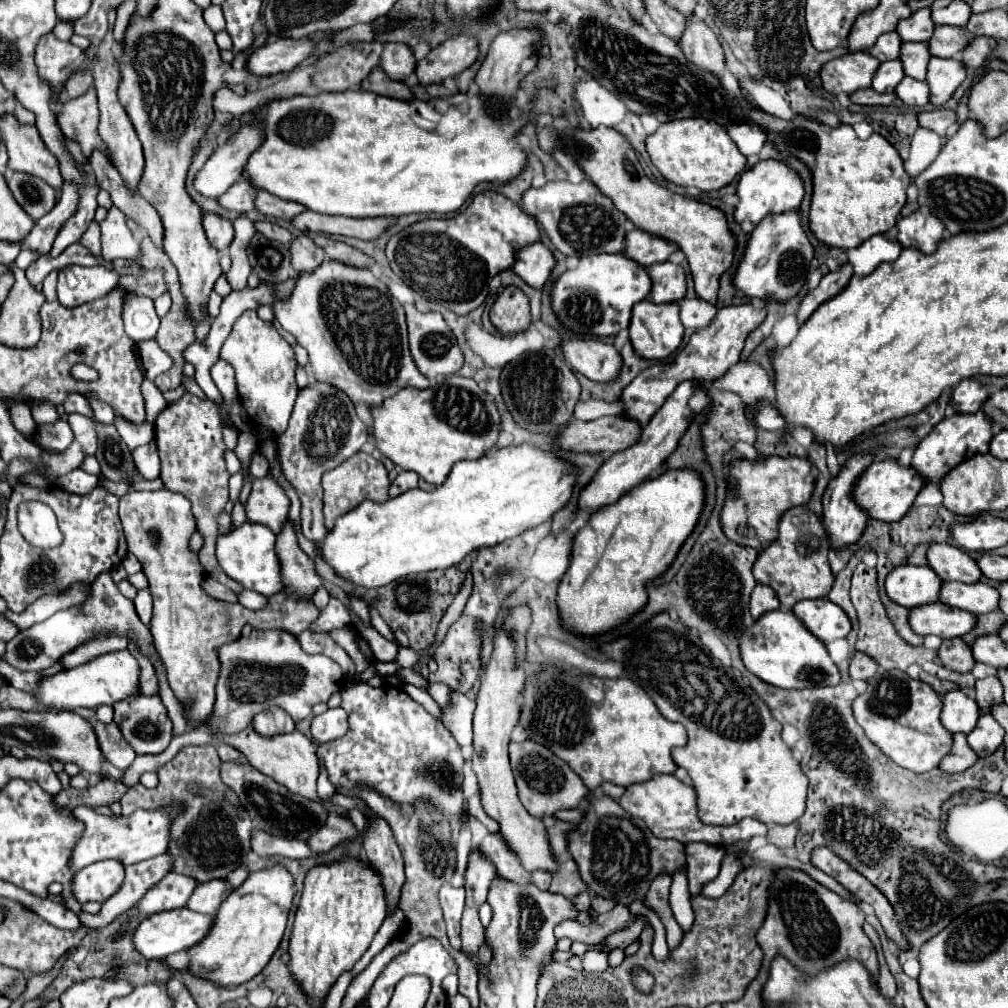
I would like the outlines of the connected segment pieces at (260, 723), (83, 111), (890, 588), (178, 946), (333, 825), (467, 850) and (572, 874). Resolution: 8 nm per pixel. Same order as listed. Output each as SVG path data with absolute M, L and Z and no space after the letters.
M277 706L263 710L259 714L255 714L253 718L253 728L265 736L273 736L273 734L285 734L285 732L293 732L295 730L295 722L289 718L289 714Z
M93 88L75 100L67 100L57 114L57 124L67 140L79 144L81 154L89 160L93 150L101 150L107 154L107 146L101 140L97 132L99 124L99 108L97 108L97 96L93 94Z
M899 566L891 570L885 578L887 596L905 608L925 606L929 602L937 602L937 590L941 588L941 580L929 566Z
M177 908L177 910L169 910L169 912L157 912L149 918L145 918L141 922L141 926L135 932L135 948L145 956L145 958L153 958L153 960L163 960L173 952L181 952L181 950L189 950L191 946L199 944L209 930L213 928L215 918L207 916L207 914L199 914L193 912L189 908Z
M329 814L329 822L317 834L313 834L313 838L309 838L307 842L317 852L329 852L339 844L353 842L355 838L357 838L357 830L351 820L345 820L337 814Z
M465 814L465 826L461 826L457 834L457 874L463 874L469 854L471 854L471 832L469 832L469 816Z
M567 860L565 864L559 866L557 874L555 874L553 880L551 880L549 890L551 890L553 894L563 894L565 898L571 898L571 896L575 896L575 894L579 894L579 892L585 890L585 884L583 884L583 880L579 878L577 864L575 864L573 860Z

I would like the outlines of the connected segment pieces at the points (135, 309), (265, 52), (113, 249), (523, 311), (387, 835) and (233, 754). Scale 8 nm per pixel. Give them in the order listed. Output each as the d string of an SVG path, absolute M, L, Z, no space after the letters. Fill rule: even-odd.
M129 298L125 302L123 322L127 334L137 340L155 340L155 334L159 330L159 316L153 308L153 300L149 298Z
M283 38L277 42L269 42L251 54L247 68L257 76L291 72L305 58L311 56L313 48L315 42L311 38Z
M111 206L107 218L101 222L101 256L105 260L135 260L139 256L139 242L129 232L125 220L125 214L117 206Z
M507 286L495 300L491 314L493 326L499 334L519 334L525 332L531 324L529 298L515 286Z
M383 818L369 822L369 830L363 834L363 848L367 852L367 864L379 874L381 886L387 898L387 912L397 910L401 888L405 882L403 858L399 846Z
M219 744L217 746L217 752L219 752L221 762L229 762L229 760L239 760L241 758L241 752L239 750L233 750L231 746L225 746L225 744Z

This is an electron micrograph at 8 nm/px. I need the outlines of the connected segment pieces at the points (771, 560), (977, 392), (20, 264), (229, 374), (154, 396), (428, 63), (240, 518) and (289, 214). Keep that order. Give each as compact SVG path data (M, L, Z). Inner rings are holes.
M805 506L791 508L789 512L785 512L785 516L779 522L779 538L759 554L753 566L753 576L759 582L751 592L751 604L749 604L753 620L757 620L765 612L779 610L779 600L781 600L781 610L791 610L799 600L825 598L833 588L833 580L835 580L827 560L829 550L831 548L829 548L827 532L823 528L821 518L815 512L811 512Z
M963 380L961 384L957 384L953 388L953 398L951 398L951 406L955 406L955 412L977 412L981 410L983 402L987 400L987 390L985 384L977 382L977 380Z
M23 244L18 257L11 266L26 270L32 262L35 262L39 257L40 255L37 254L37 252L29 250L29 248Z
M217 360L213 366L211 366L211 378L215 382L215 386L221 390L223 398L225 398L225 408L229 410L231 408L231 400L233 396L237 394L237 386L235 386L235 370L229 362L225 360Z
M147 378L143 380L141 390L143 390L145 406L147 406L147 420L149 420L151 424L155 424L155 418L159 416L159 412L161 412L161 410L165 410L167 402L165 402L165 398L163 398L161 390L159 390L151 380L147 380Z
M453 36L431 50L427 58L417 62L415 74L419 84L441 84L447 78L471 68L479 56L479 42L473 36Z
M237 500L235 502L235 506L233 506L233 512L231 512L231 528L225 528L225 530L219 530L219 534L225 534L225 532L231 532L231 530L235 530L235 528L239 528L239 526L243 526L247 522L247 518L245 518L245 508L243 508L243 504Z
M261 190L255 198L255 206L257 210L261 210L265 216L269 218L283 218L283 220L293 220L297 214L305 212L307 208L297 204L297 202L289 202L289 200L281 200L265 190Z

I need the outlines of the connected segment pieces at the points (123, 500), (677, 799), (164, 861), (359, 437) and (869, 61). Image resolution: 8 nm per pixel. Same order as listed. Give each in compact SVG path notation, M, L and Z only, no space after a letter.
M167 488L129 491L120 498L119 517L129 552L137 556L149 580L149 592L153 596L153 618L149 630L153 634L153 646L165 664L167 680L175 698L179 702L193 702L189 708L189 718L193 718L193 722L201 722L213 712L215 684L221 666L217 650L223 644L233 642L245 624L259 630L285 630L297 636L307 630L319 614L313 602L287 594L267 598L267 606L261 610L245 610L241 604L221 602L205 594L201 588L205 570L197 552L189 548L189 540L197 530L197 520L183 494Z
M667 774L655 776L643 784L629 786L625 790L625 794L621 796L619 804L631 816L641 818L647 824L647 828L653 830L653 834L657 838L673 838L673 840L679 840L681 844L705 842L711 846L727 848L739 840L751 840L753 836L765 836L767 834L767 826L755 818L745 818L733 826L703 826L703 822L699 822L699 818L697 818L695 790L691 786L679 782L675 776L667 776Z
M161 854L151 860L127 866L125 868L125 882L123 882L121 890L113 898L109 898L107 902L103 902L101 910L97 914L81 911L78 914L79 920L89 928L107 926L109 922L113 922L113 918L117 918L117 914L123 914L135 902L139 902L143 898L143 894L151 886L155 886L163 876L167 876L171 870L173 870L173 856L171 854Z
M315 382L313 386L299 392L289 428L277 438L277 446L281 450L281 472L301 500L301 528L305 538L319 542L327 534L323 524L321 476L357 454L365 440L367 430L357 418L353 402L349 402L341 390L325 386L323 382Z
M847 52L845 56L823 64L819 76L827 92L853 94L855 90L869 88L877 66L877 60L869 52Z

